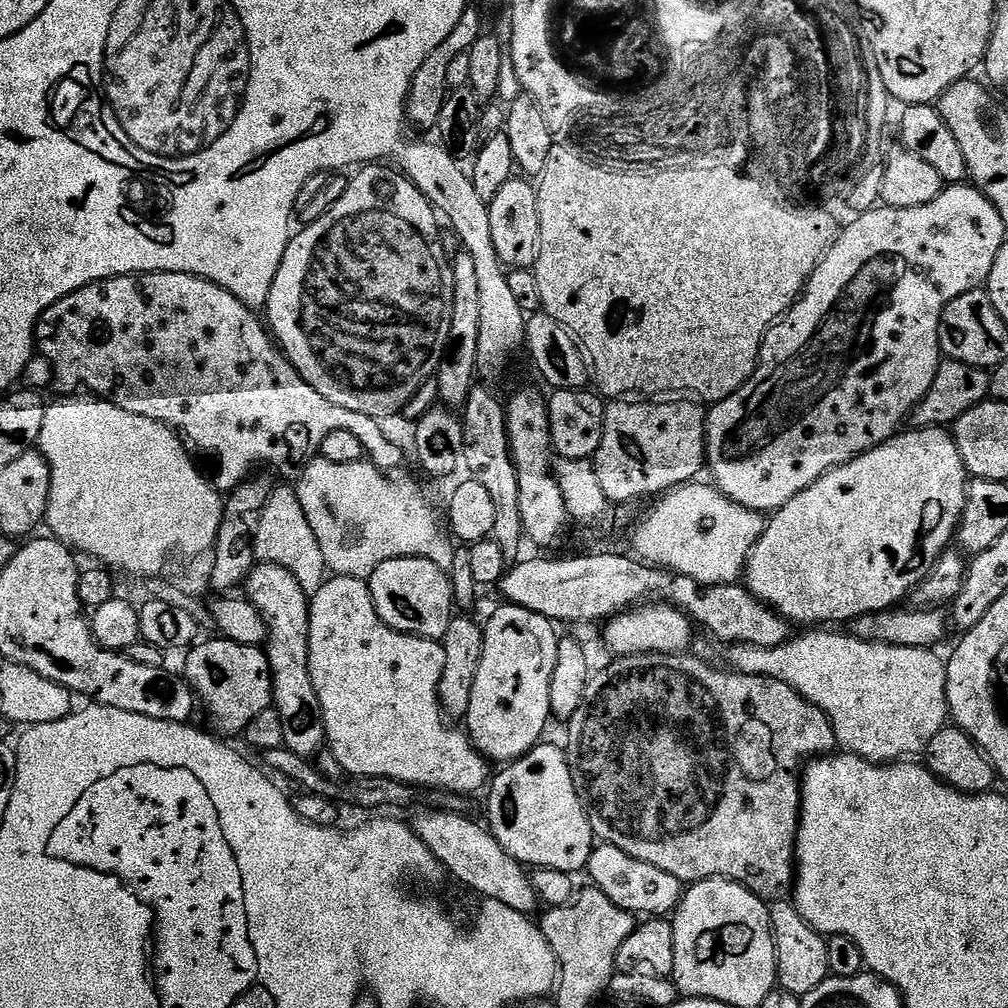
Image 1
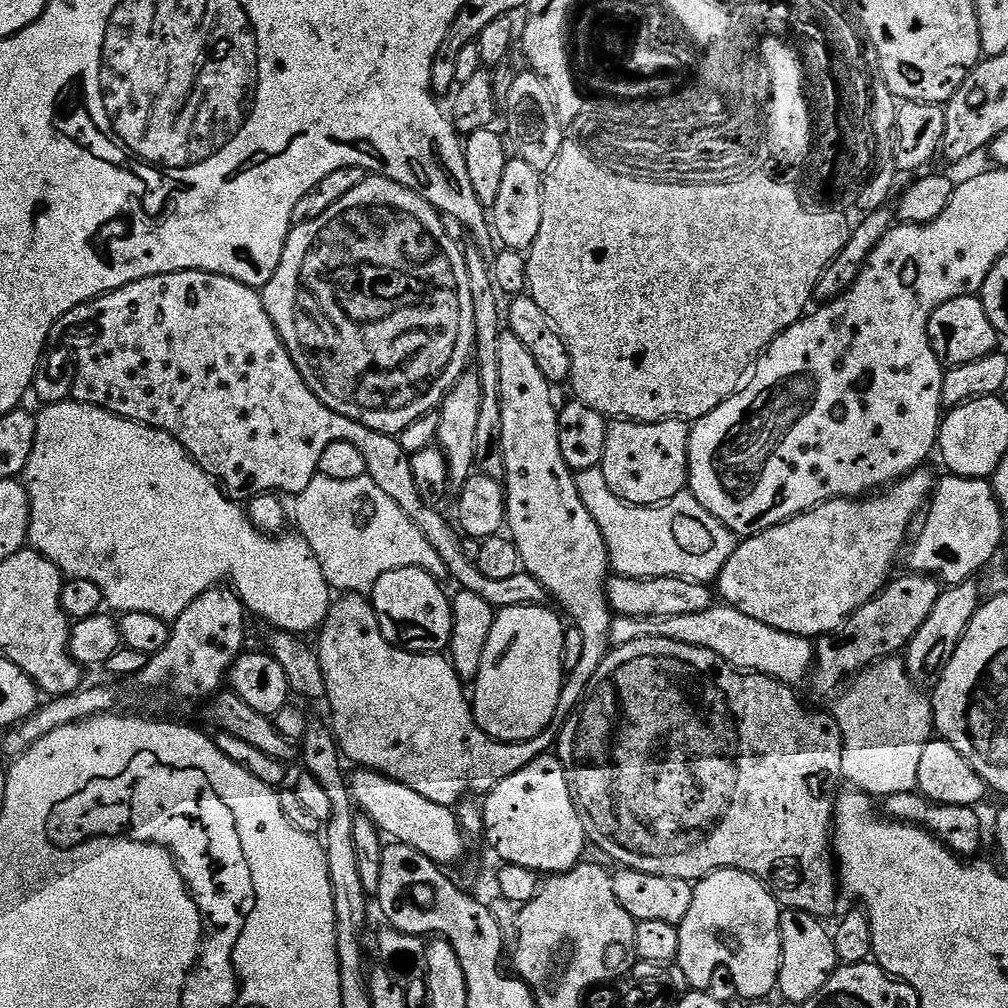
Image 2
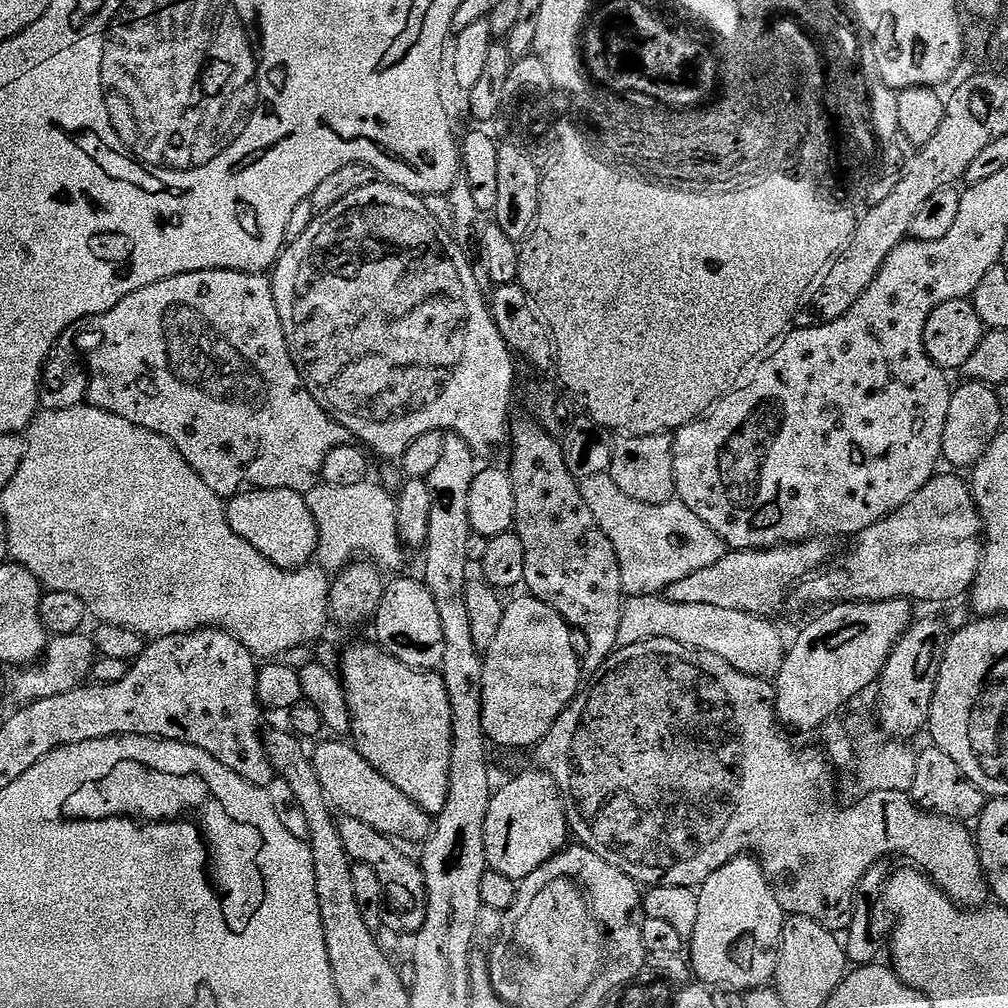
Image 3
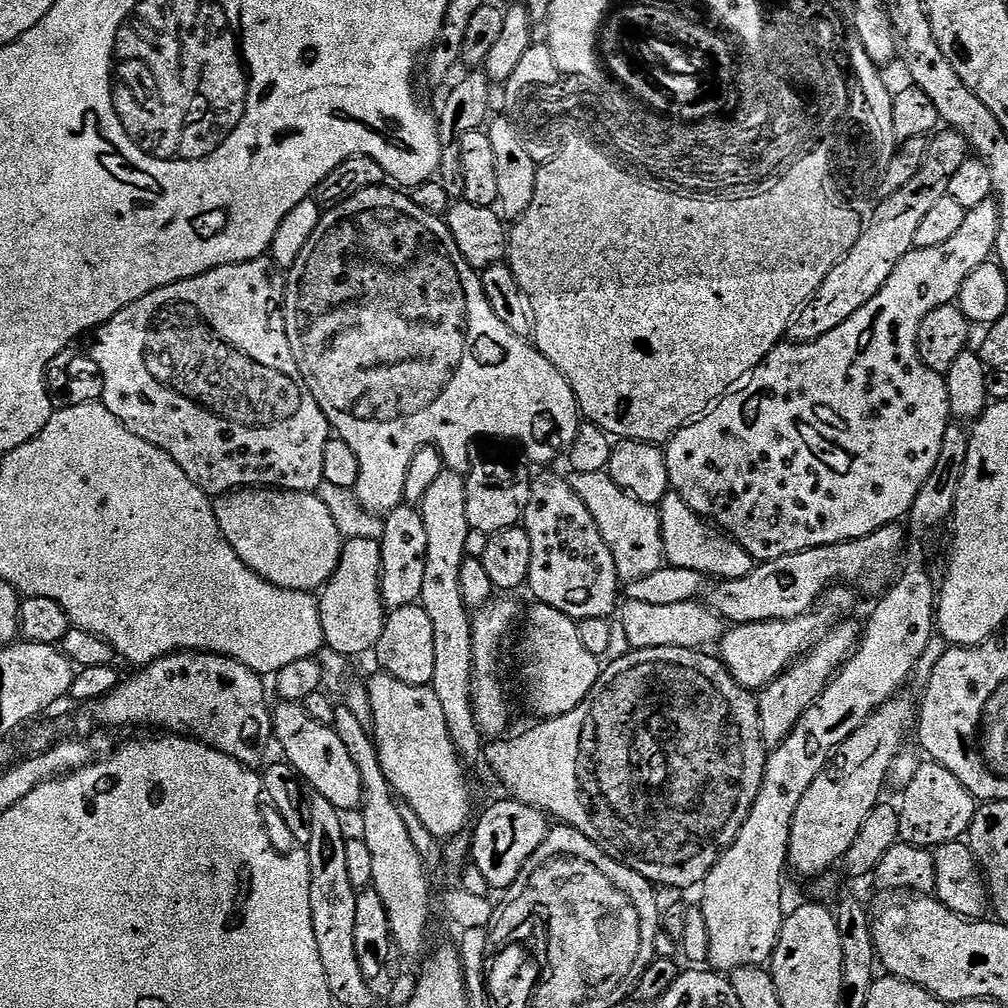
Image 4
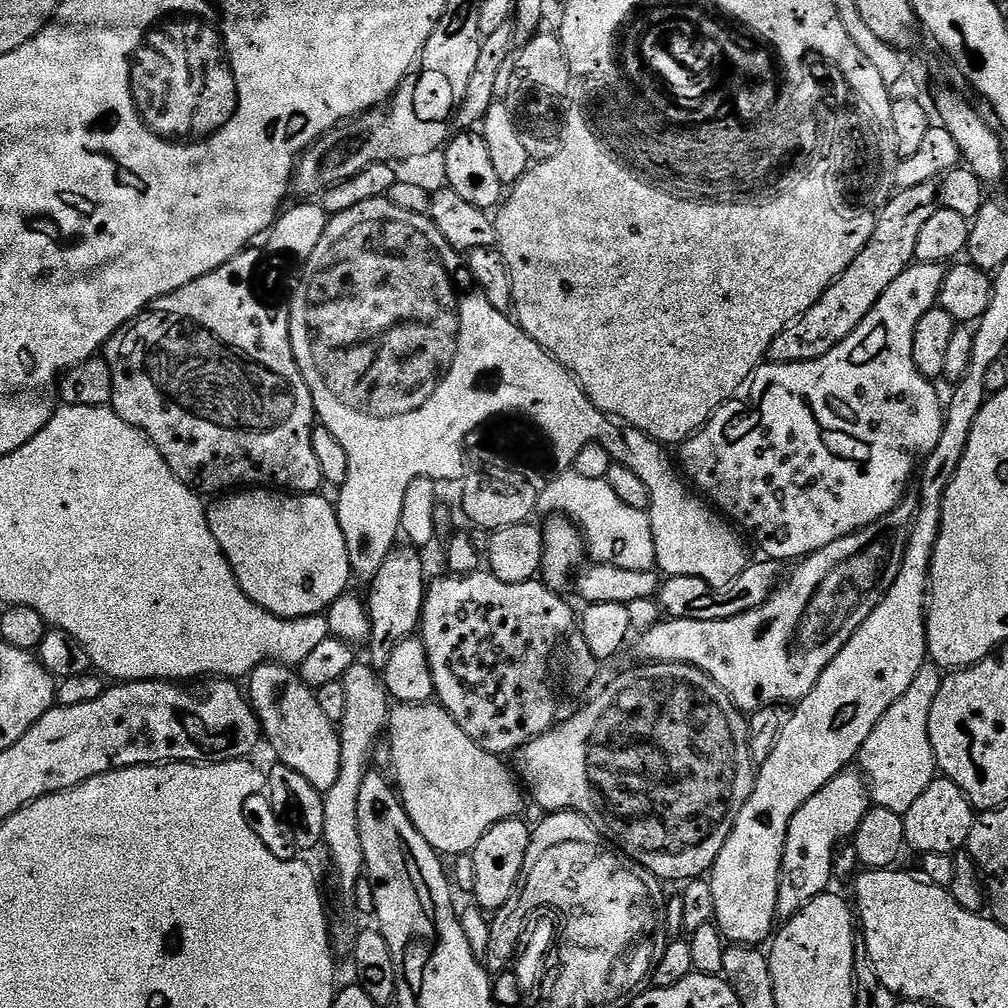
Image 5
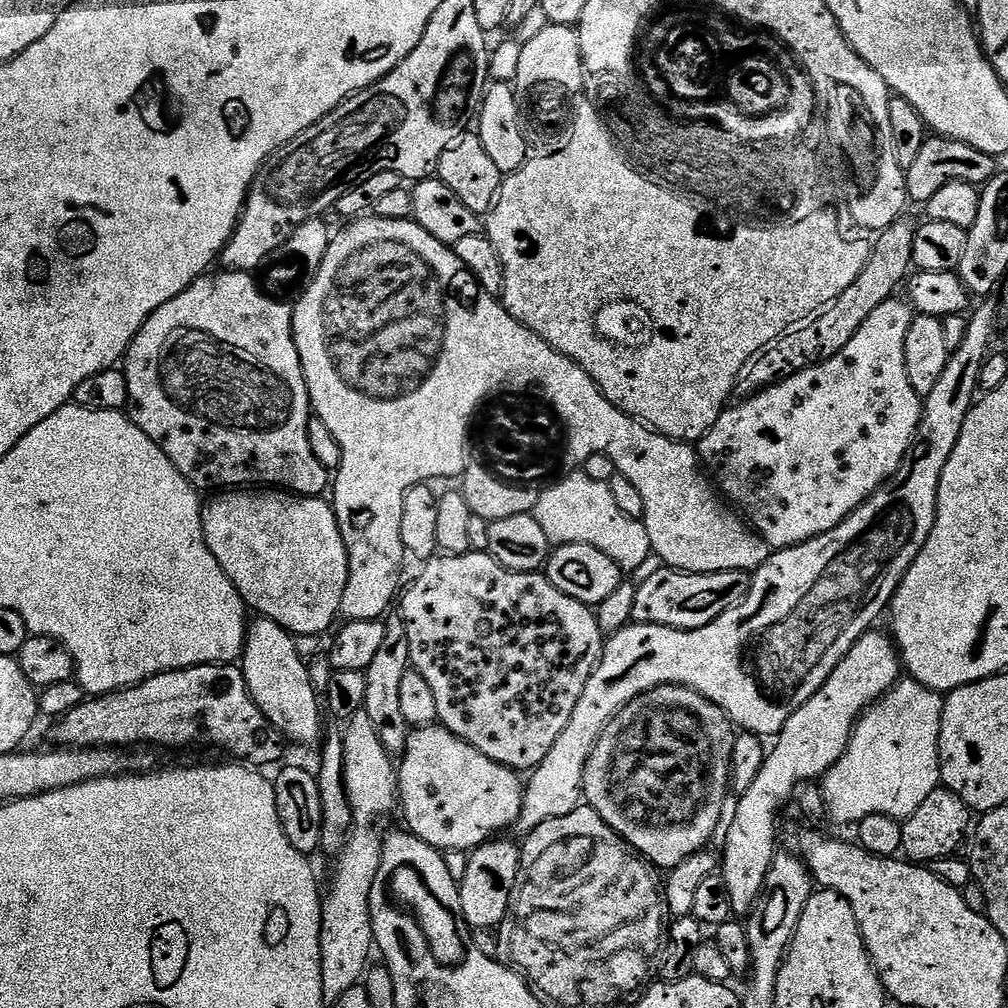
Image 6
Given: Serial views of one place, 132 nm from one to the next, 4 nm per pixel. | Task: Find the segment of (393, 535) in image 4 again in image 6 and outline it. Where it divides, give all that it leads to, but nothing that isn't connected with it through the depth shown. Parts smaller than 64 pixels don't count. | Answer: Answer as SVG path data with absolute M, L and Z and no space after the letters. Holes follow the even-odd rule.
M392 614L387 617L384 624L386 638L382 641L382 647L379 648L378 654L374 657L374 662L363 672L366 678L366 702L364 703L364 712L374 722L374 731L377 732L378 738L382 741L382 746L394 757L403 757L406 750L406 742L410 726L406 722L406 717L402 715L400 708L400 684L402 678L410 670L410 661L408 651L410 642L406 634L406 626L399 615Z

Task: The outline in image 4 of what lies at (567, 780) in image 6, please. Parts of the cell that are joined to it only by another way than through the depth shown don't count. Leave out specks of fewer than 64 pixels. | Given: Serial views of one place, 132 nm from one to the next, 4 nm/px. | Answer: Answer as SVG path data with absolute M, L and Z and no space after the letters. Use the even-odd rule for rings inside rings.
M833 586L824 593L815 609L793 620L767 620L761 624L738 624L725 631L718 644L718 655L728 668L728 673L742 687L749 690L763 690L767 684L773 684L787 668L791 668L797 660L807 654L819 640L829 632L835 624L849 615L848 612L856 604L857 593L848 586Z

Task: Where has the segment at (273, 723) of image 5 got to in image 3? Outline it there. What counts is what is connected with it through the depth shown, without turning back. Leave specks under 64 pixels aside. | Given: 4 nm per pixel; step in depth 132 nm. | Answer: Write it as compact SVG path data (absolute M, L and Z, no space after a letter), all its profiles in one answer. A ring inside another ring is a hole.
M328 738L325 744L320 744L311 753L312 765L316 767L318 778L324 787L324 795L328 803L337 813L358 818L366 822L366 826L374 826L383 836L395 838L397 841L417 840L423 842L428 839L430 831L430 817L423 812L394 782L382 778L366 758L351 743L340 738Z

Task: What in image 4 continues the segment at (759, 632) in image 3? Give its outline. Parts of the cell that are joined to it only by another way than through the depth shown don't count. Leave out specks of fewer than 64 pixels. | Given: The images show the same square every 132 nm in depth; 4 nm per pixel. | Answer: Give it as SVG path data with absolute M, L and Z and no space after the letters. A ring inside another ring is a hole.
M625 599L619 605L619 616L619 631L620 628L624 631L624 640L628 643L627 647L632 650L650 650L662 646L704 650L715 645L726 631L725 621L721 620L715 612L710 611L706 604L696 600L674 602L674 606L653 606L651 602L634 602Z

